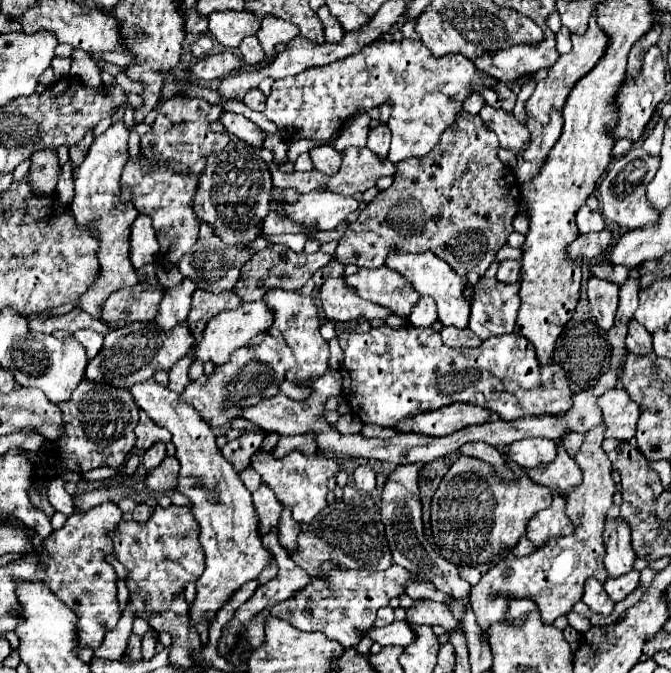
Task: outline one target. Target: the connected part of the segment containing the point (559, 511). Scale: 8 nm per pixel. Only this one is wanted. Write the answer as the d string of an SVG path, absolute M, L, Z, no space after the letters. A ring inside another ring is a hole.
M555 495L551 507L539 511L527 523L527 537L535 547L545 545L551 537L569 535L573 531L573 523L569 523L565 513L565 497Z

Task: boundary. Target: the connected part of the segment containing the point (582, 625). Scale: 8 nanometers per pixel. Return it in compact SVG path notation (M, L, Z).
M571 611L567 617L569 617L569 625L571 625L573 629L577 629L579 633L585 633L585 631L589 631L589 625L591 625L591 621L589 621L585 615L579 615L579 613Z

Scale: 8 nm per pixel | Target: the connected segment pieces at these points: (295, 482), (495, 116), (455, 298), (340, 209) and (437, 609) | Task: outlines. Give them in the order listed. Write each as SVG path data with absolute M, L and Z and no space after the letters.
M255 451L251 467L261 475L261 479L275 491L281 505L289 507L293 511L293 519L299 523L309 523L317 513L323 511L327 505L327 481L329 477L335 477L339 473L339 465L335 459L325 457L321 453L301 453L291 451L285 457L277 459L273 451Z
M485 105L479 111L481 121L485 123L485 127L489 131L493 131L499 139L499 145L503 149L509 149L515 153L515 157L519 157L521 151L525 151L525 147L529 145L529 131L525 125L521 125L511 113L505 113L503 109L493 109L489 105Z
M391 251L389 257L387 257L387 267L395 269L395 271L401 273L407 281L411 281L417 293L433 297L433 301L435 301L435 305L437 305L439 321L441 321L443 325L453 325L453 327L457 327L457 329L465 329L465 327L469 325L471 303L463 297L465 279L461 279L461 275L457 275L445 261L441 261L439 257L435 257L431 251L415 253L415 255L407 255L407 253L403 253L403 251Z
M311 191L297 199L293 205L285 205L287 217L305 223L307 227L319 227L321 231L331 231L343 219L359 207L355 197L343 197L327 191Z
M429 599L407 609L407 621L415 625L439 625L445 629L445 633L455 631L459 625L459 621L453 617L445 603L435 603Z

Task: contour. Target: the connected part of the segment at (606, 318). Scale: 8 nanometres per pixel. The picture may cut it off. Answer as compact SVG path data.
M591 277L589 285L587 285L587 297L589 297L589 305L591 305L591 311L595 315L597 325L603 331L609 331L615 323L619 287L615 283Z

